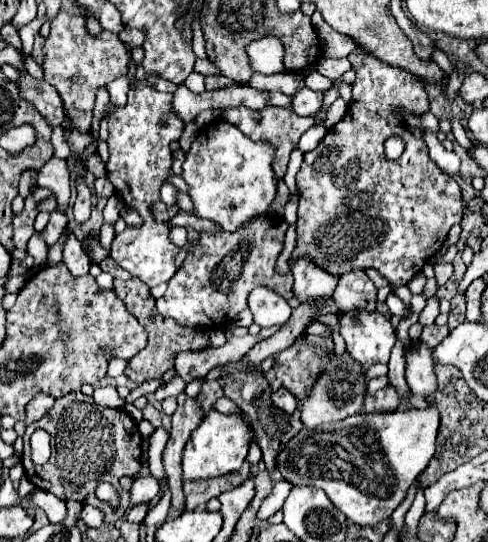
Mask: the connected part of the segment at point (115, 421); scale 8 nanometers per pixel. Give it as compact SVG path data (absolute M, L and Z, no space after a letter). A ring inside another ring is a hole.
M70 393L52 405L52 409L36 423L26 427L24 433L24 451L22 451L22 465L26 471L26 477L32 481L34 487L44 489L58 499L74 499L82 505L94 505L104 512L104 523L116 523L130 508L130 491L124 491L118 485L122 475L128 475L136 479L140 475L142 463L142 435L134 423L134 419L124 409L110 409L100 407L94 403L92 397L84 393ZM36 429L44 429L50 433L50 445L52 445L52 457L46 465L38 467L30 459L30 435ZM108 481L120 492L118 509L113 509L107 503L102 503L94 497L94 489L98 483Z

